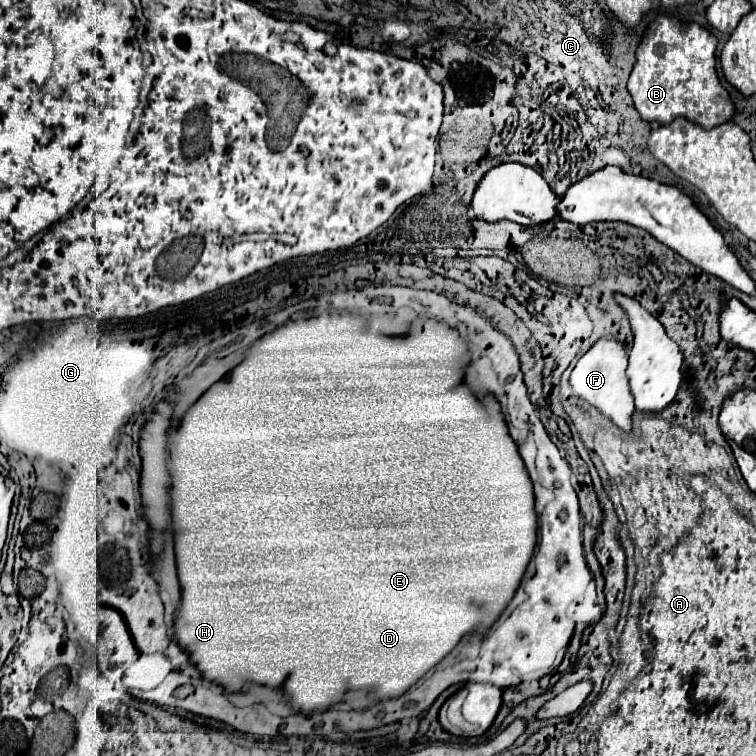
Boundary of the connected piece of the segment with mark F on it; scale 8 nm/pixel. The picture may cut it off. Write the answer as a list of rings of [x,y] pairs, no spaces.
[[[604,336],[578,360],[576,368],[570,374],[570,386],[578,398],[594,406],[614,426],[618,426],[624,432],[630,432],[636,406],[634,406],[634,396],[630,392],[626,368],[628,368],[626,348],[612,336]]]

